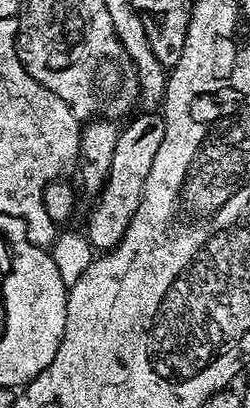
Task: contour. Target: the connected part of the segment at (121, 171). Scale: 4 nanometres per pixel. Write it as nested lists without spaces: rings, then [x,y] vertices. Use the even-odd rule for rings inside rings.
[[[147,110],[142,114],[144,116],[132,115],[122,125],[117,138],[117,150],[113,150],[113,162],[109,166],[107,180],[97,193],[99,201],[87,220],[87,228],[85,227],[85,235],[90,240],[92,249],[116,248],[125,230],[129,230],[129,222],[133,222],[137,206],[141,206],[145,178],[149,178],[149,170],[153,170],[153,158],[157,158],[157,149],[161,147],[161,138],[165,138],[167,125],[158,111]]]

